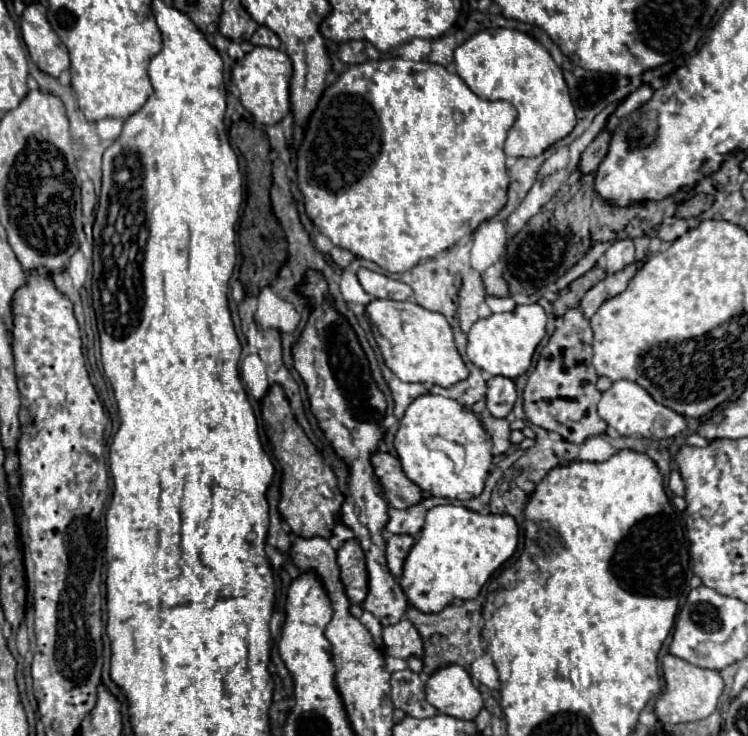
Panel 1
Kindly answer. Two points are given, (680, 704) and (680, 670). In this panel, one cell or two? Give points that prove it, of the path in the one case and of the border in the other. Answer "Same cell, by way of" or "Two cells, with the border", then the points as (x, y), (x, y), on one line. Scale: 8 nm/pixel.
Same cell, by way of (680, 687)

